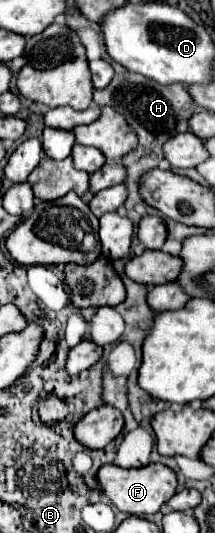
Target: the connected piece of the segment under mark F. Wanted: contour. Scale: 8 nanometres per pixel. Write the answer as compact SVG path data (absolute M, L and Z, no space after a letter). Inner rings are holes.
M105 464L97 472L97 482L103 494L111 500L111 504L127 514L133 516L149 516L159 512L159 508L175 494L177 476L171 468L163 464L147 464L143 468L119 468L115 464Z

